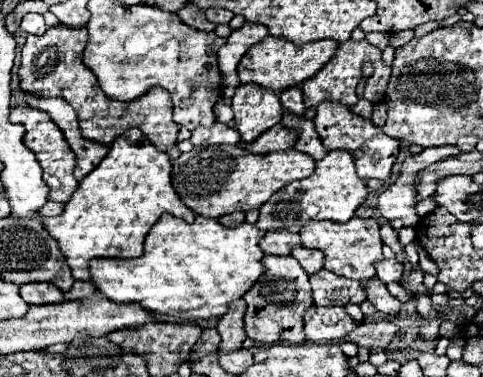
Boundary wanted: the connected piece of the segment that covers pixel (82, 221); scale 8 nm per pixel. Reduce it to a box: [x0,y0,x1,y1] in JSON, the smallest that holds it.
[44,129,194,259]

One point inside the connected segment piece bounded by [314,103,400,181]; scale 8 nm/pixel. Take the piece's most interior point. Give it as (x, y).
(374, 152)

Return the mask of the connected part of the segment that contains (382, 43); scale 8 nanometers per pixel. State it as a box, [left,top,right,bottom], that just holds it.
[365,32,390,51]

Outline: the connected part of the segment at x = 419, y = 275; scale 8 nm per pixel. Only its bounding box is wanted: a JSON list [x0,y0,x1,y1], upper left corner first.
[402,267,434,297]

